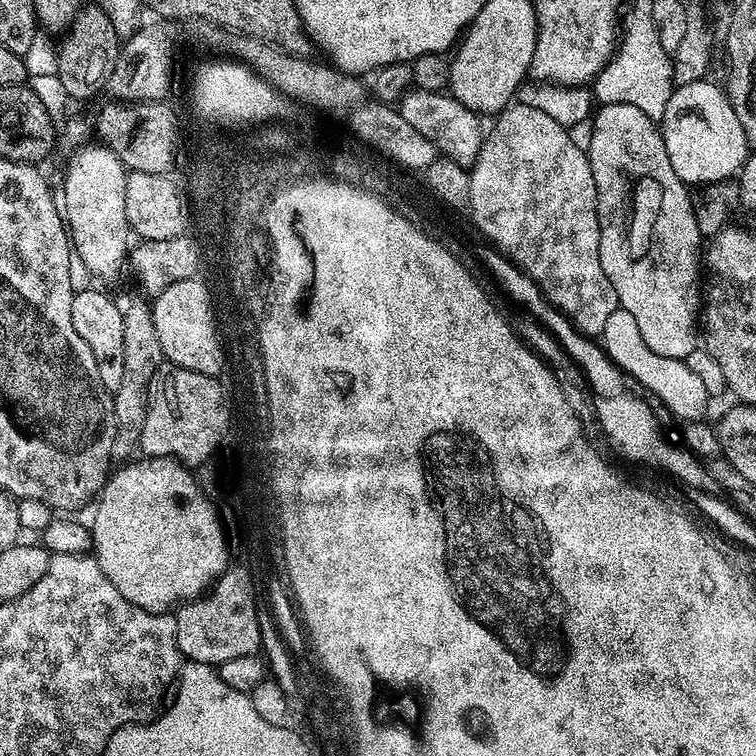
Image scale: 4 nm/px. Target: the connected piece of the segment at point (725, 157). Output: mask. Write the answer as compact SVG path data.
M705 78L676 86L660 121L670 166L678 178L689 186L731 179L750 154L745 130L727 93L710 81Z

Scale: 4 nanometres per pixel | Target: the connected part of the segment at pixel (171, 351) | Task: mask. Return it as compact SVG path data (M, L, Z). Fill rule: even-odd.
M200 278L174 282L174 286L166 286L166 290L162 290L150 305L164 360L186 370L198 370L198 374L219 377L220 351L217 351L212 331L215 318L209 285L203 284Z

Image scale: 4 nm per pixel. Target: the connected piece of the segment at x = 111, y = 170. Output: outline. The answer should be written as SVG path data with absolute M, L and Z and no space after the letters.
M97 146L97 148L83 147L77 151L68 166L68 173L64 176L64 200L62 196L62 215L66 221L66 227L70 233L70 239L77 261L84 263L84 268L92 276L101 276L104 280L116 280L120 271L126 268L126 261L130 256L130 229L126 218L126 182L128 172L123 162L116 157L109 148Z

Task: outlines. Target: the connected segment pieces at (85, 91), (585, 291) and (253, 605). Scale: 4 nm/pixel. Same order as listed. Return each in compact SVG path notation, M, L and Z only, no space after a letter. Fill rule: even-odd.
M89 4L76 16L64 39L58 56L58 78L63 90L76 100L86 100L102 92L121 50L119 36L110 18L99 5Z
M519 102L513 103L499 113L495 120L496 125L487 129L482 150L470 169L470 173L475 177L473 181L473 204L475 204L476 218L480 224L483 224L484 229L487 229L496 240L500 241L500 244L503 244L508 252L512 252L513 256L516 256L525 268L528 268L525 274L540 287L544 297L555 308L559 308L585 336L589 338L599 337L610 314L615 312L618 307L618 301L614 286L610 282L610 278L606 278L606 270L602 270L602 262L600 261L600 227L596 213L596 183L594 182L594 174L590 170L587 151L581 145L579 148L572 141L571 134L573 133L567 127L559 125L554 118L550 118L549 114L543 113L542 110L538 110L534 106Z
M229 567L210 591L175 609L176 637L181 657L191 662L218 666L230 658L257 655L262 648L259 624L258 589L247 567Z

